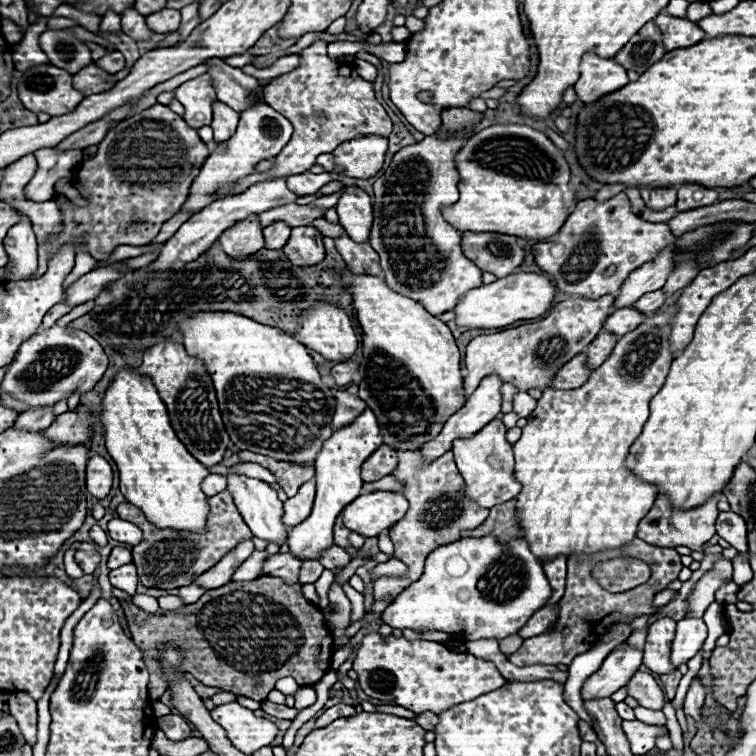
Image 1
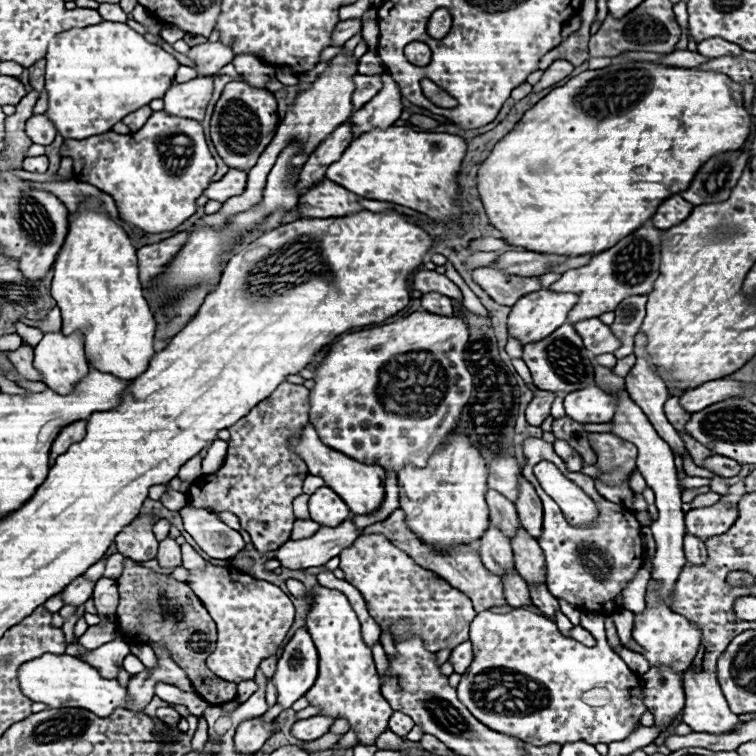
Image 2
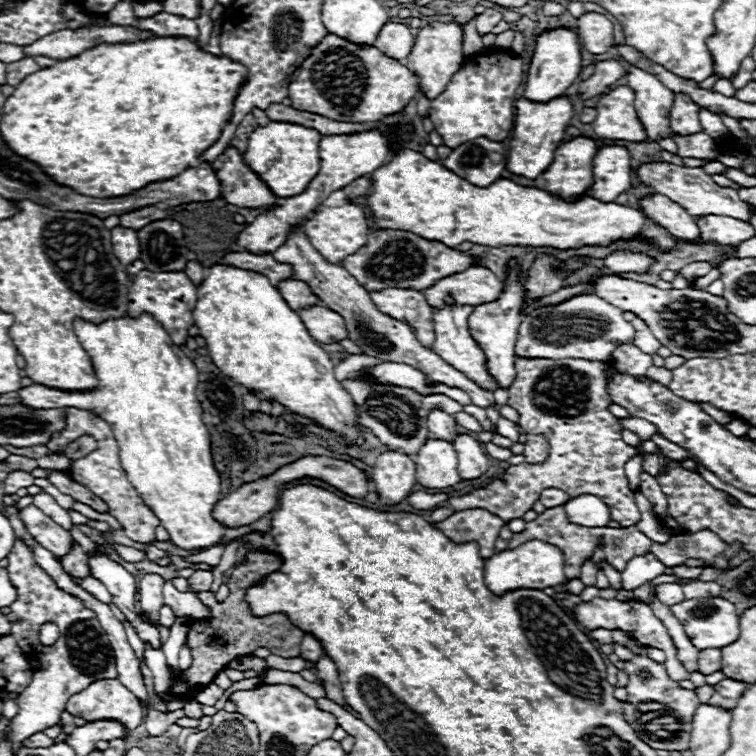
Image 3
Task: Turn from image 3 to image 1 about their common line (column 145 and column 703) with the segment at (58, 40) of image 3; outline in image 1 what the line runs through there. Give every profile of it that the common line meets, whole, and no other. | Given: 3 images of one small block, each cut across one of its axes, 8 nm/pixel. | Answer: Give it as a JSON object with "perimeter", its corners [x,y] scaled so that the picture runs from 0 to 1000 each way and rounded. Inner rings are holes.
{"perimeter":[[[876,16],[876,19],[870,19],[870,24],[865,24],[865,29],[876,40],[881,66],[905,63],[905,61],[921,58],[934,50],[934,42],[921,29],[913,29],[907,24],[884,21]]]}

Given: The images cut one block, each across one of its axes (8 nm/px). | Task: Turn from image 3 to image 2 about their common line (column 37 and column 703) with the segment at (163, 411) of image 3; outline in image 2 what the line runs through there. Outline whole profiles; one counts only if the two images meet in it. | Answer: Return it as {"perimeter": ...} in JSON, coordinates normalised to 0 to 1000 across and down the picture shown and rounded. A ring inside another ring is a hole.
{"perimeter":[[[939,503],[939,505],[931,505],[929,511],[923,513],[915,513],[915,516],[907,516],[902,524],[899,524],[899,537],[918,548],[923,542],[931,542],[934,537],[944,534],[944,532],[955,532],[960,526],[976,526],[981,524],[981,505],[974,505],[974,503]]]}

